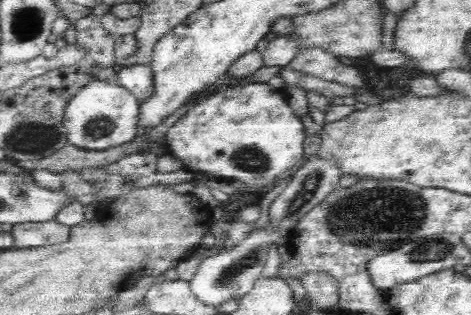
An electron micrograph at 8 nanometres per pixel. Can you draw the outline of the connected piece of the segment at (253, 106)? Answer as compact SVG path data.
M251 82L220 89L193 106L167 131L164 144L168 153L180 159L183 168L196 176L241 181L248 192L261 192L269 189L277 176L290 172L303 158L302 145L306 136L302 121L296 116L282 91L275 90L268 83Z

